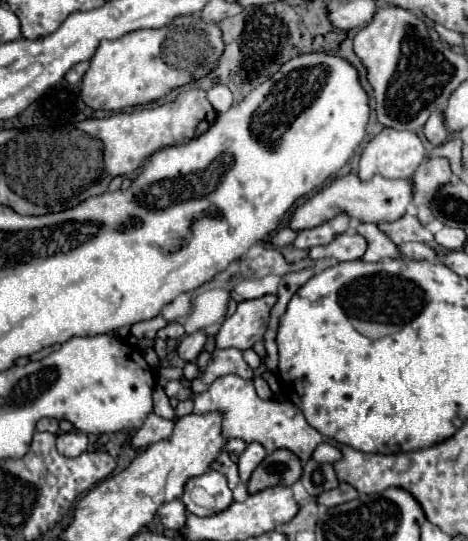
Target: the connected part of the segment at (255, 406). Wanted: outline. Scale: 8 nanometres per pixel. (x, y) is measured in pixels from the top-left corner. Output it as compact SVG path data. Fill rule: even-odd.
M225 375L215 379L207 391L203 393L195 393L191 391L189 385L183 385L181 381L169 381L165 387L165 393L169 397L175 397L179 401L191 399L193 401L193 411L195 413L209 413L209 411L221 411L223 413L223 435L227 439L231 437L239 437L247 443L257 441L261 443L267 453L273 453L275 449L289 449L295 455L299 455L301 461L311 459L313 451L315 451L315 443L331 443L329 437L321 435L317 429L313 429L303 413L293 405L293 403L279 403L279 401L263 401L257 397L255 387L253 387L253 379L243 379L237 375Z

